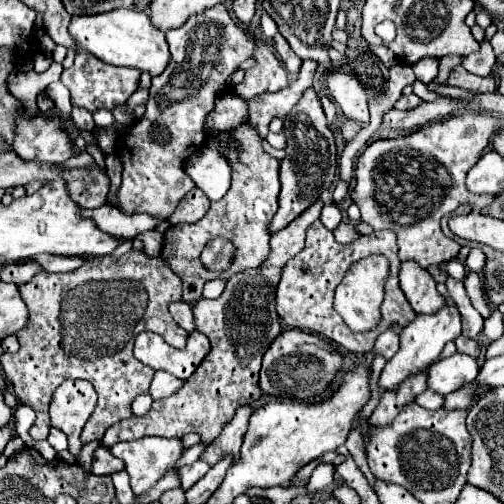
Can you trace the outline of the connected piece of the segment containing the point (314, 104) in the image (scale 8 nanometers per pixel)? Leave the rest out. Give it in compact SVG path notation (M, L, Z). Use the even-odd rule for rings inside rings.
M307 88L293 110L285 116L283 132L287 136L287 158L281 160L281 194L279 210L271 218L271 234L293 222L303 210L307 210L317 198L321 198L335 182L337 172L337 152L335 138L325 122L321 102L313 88Z

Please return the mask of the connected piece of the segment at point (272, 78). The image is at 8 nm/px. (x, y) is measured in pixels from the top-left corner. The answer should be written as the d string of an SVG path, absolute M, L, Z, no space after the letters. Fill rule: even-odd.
M247 30L247 36L251 36L255 42L255 50L251 56L255 60L255 66L245 70L243 82L235 86L237 96L241 96L243 100L249 100L257 94L279 92L287 88L289 86L287 70L277 60L273 48L263 38L259 38L253 30Z

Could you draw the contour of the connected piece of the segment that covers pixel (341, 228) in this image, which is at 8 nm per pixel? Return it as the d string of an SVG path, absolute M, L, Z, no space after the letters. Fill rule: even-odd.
M341 222L335 230L333 230L333 236L337 242L341 244L349 244L353 242L355 238L359 238L359 234L355 232L355 224L347 224L347 222Z

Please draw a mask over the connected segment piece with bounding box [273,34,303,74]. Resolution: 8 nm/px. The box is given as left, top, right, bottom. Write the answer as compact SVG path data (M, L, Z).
M279 34L273 38L273 44L275 44L275 50L277 50L277 54L279 54L283 66L285 66L289 72L297 74L299 68L301 68L301 62L303 62L303 60L291 50L291 46L287 44L287 40L283 40Z

